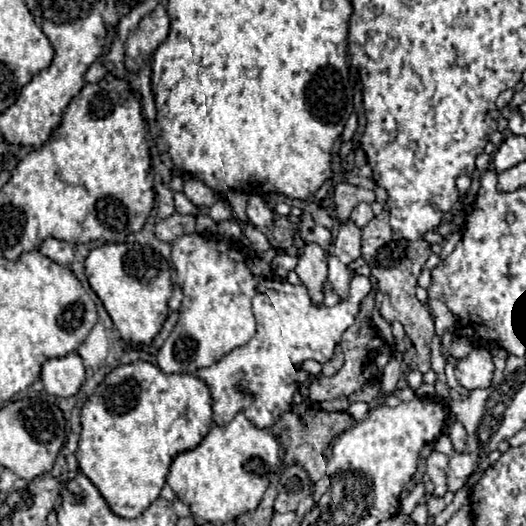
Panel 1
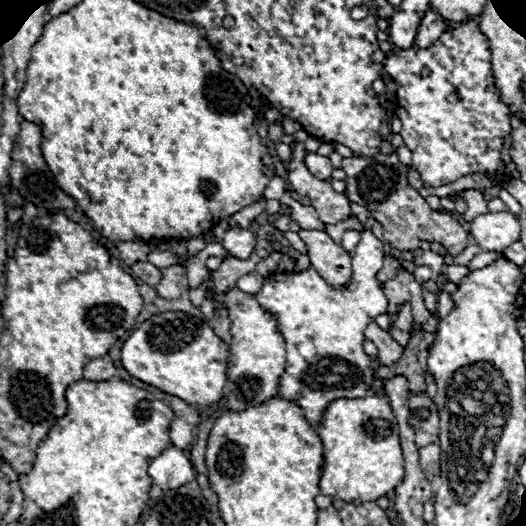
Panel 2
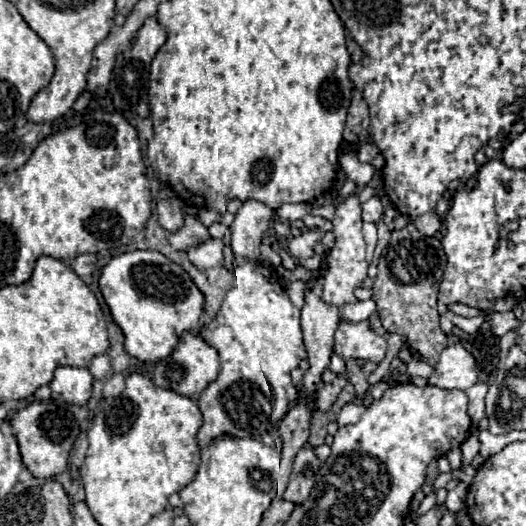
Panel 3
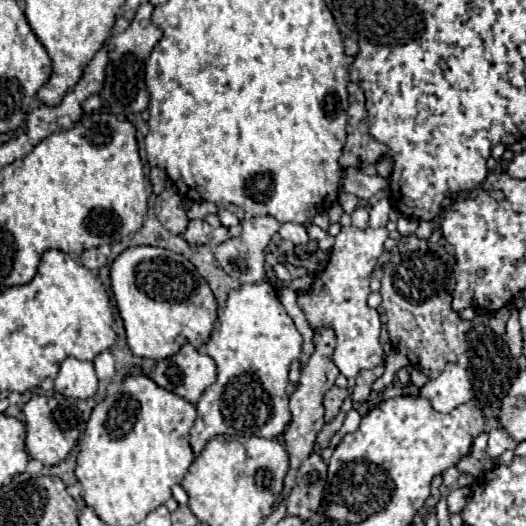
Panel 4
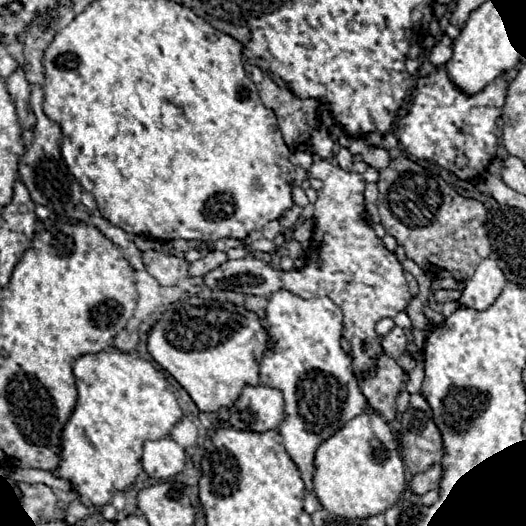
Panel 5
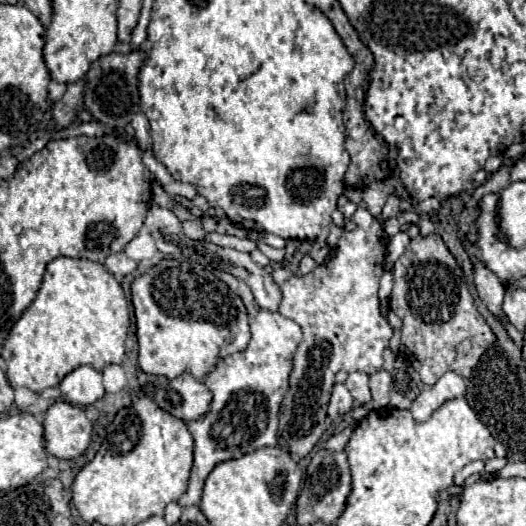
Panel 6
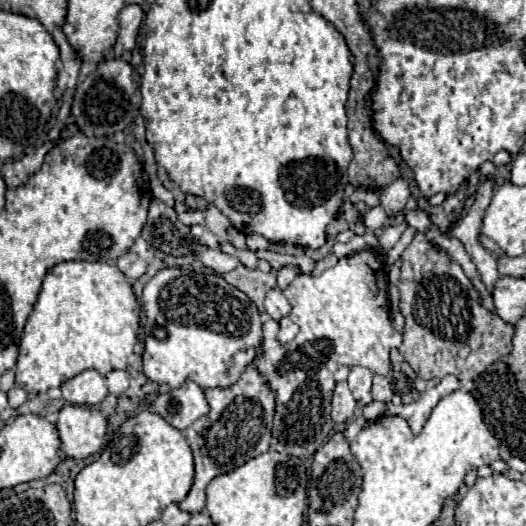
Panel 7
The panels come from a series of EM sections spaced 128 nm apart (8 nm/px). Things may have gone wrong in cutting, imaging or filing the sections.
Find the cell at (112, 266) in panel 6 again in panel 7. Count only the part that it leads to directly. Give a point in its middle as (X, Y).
(132, 267)

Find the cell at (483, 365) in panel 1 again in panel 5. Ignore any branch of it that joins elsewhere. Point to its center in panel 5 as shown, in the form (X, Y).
(483, 289)

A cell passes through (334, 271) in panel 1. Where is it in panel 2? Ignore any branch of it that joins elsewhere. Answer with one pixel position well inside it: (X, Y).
(306, 217)

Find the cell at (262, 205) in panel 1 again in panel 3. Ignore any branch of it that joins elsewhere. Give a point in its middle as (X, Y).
(253, 221)

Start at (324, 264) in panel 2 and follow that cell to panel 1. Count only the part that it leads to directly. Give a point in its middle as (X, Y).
(312, 269)

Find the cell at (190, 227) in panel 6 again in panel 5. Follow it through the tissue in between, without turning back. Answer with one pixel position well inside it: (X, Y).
(169, 271)

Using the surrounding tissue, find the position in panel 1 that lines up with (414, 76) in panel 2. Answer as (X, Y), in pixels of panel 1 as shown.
(493, 197)

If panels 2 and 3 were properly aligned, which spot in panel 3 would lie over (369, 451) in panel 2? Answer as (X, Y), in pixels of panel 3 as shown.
(235, 487)

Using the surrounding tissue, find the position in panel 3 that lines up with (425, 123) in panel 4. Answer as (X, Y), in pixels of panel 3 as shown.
(424, 113)

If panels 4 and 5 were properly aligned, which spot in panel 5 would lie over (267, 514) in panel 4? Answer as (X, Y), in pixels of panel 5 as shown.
(391, 479)

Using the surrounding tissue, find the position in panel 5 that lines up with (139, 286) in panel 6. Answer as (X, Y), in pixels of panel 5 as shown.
(167, 345)

